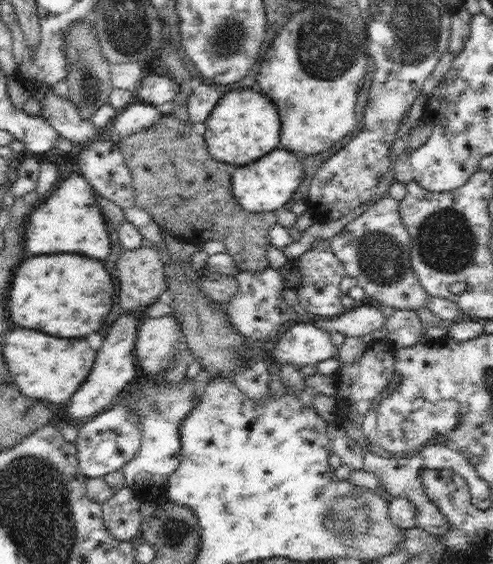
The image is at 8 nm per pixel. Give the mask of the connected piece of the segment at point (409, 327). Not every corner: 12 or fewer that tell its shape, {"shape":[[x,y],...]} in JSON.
{"shape":[[396,309],[385,332],[395,350],[422,337],[419,316]]}

